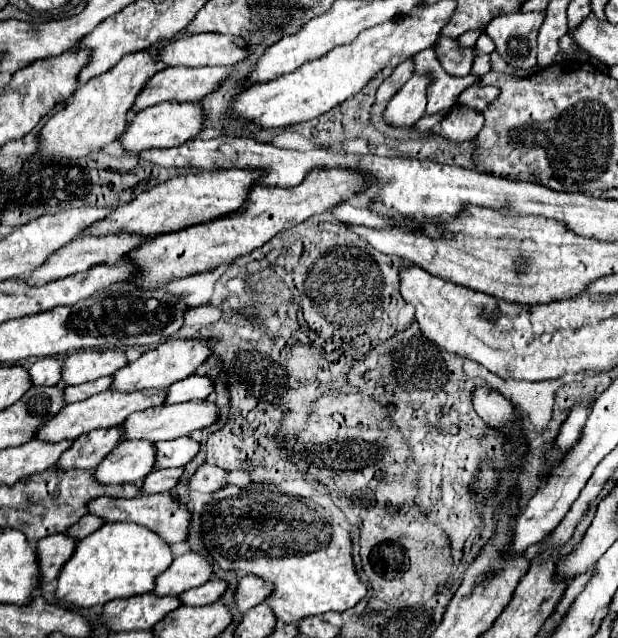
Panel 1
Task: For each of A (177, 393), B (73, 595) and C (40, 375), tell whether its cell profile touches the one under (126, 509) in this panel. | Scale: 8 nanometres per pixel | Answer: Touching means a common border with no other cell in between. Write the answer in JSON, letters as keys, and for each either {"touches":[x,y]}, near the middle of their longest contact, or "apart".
{"A":"apart","B":{"touches":[142,526]},"C":"apart"}

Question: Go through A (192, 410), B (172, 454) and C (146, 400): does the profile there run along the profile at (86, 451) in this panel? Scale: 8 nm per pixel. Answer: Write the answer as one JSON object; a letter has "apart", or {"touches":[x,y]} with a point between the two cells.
{"A":{"touches":[121,431]},"B":"apart","C":{"touches":[94,429]}}

